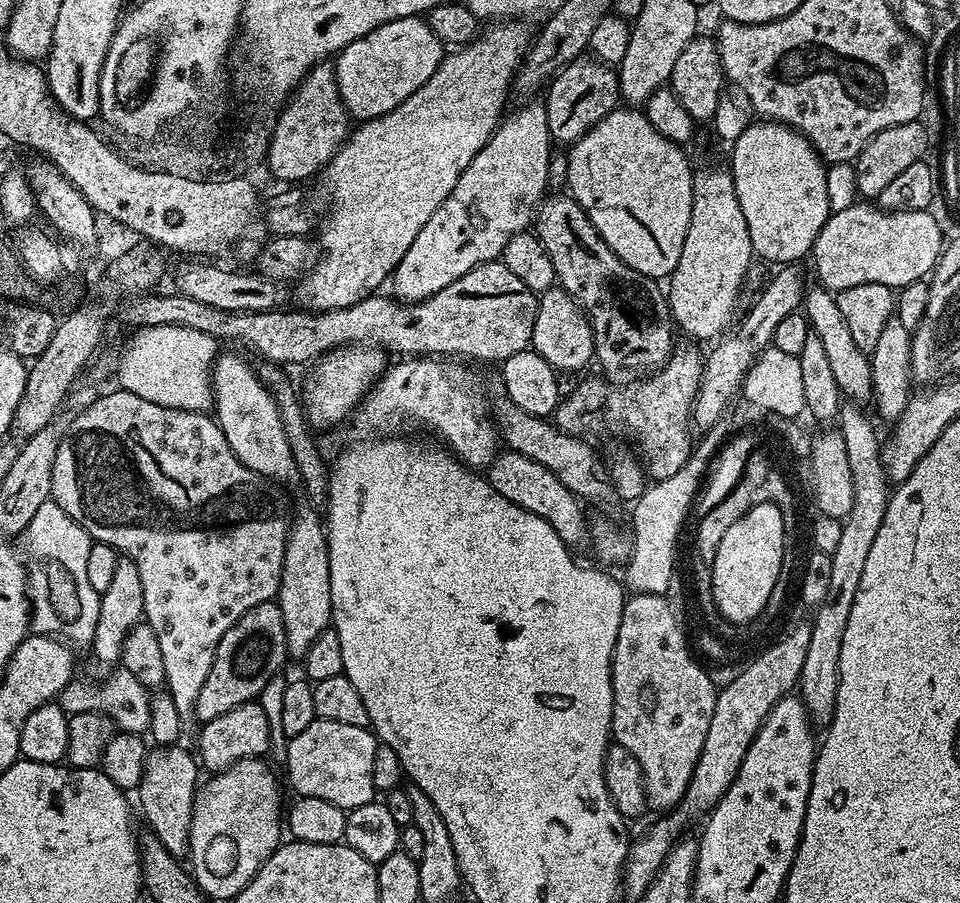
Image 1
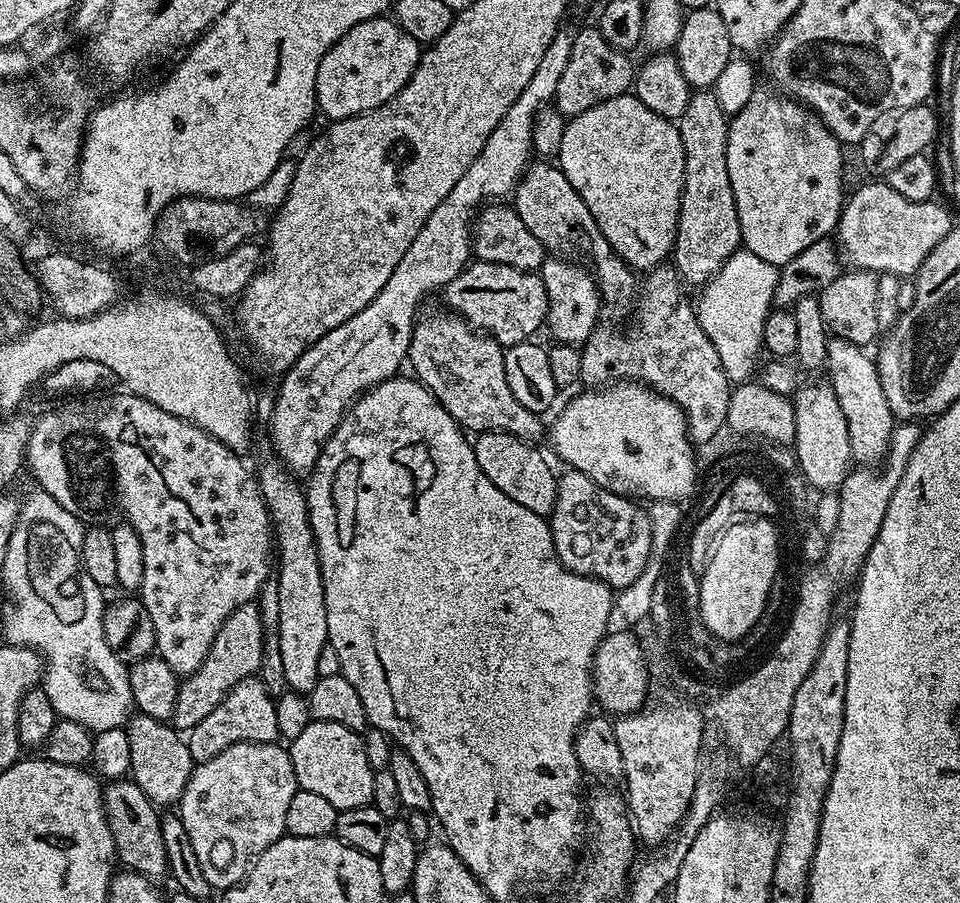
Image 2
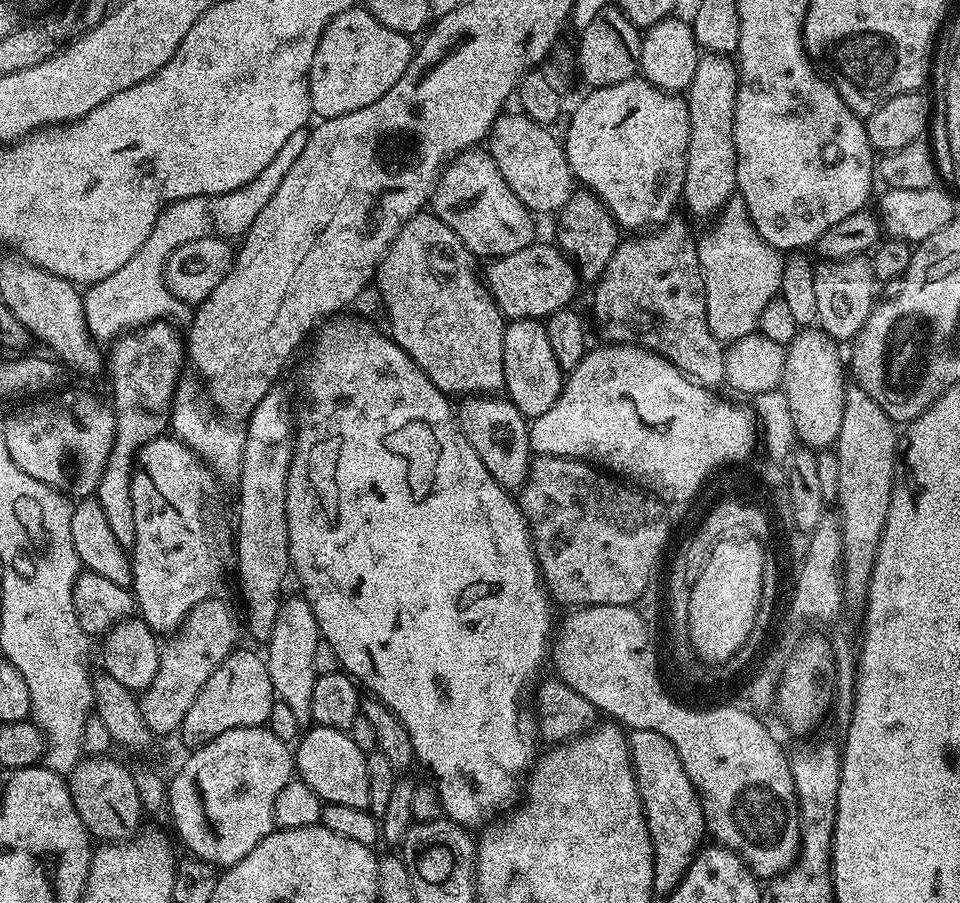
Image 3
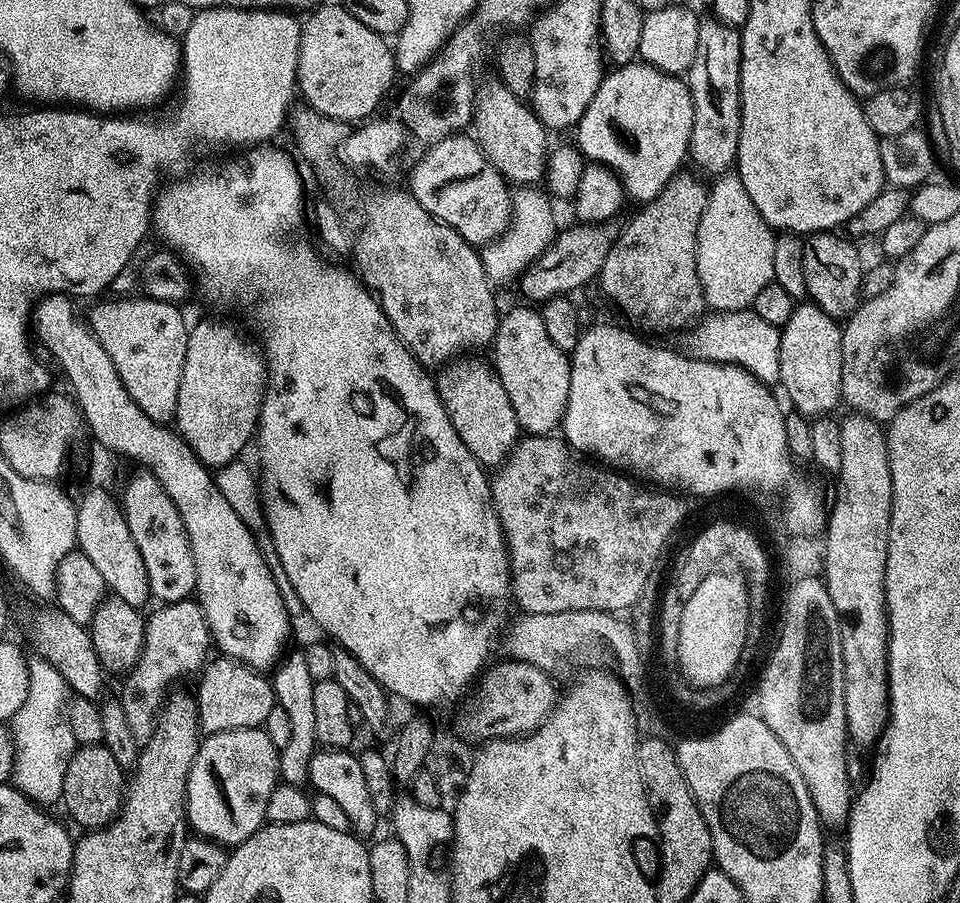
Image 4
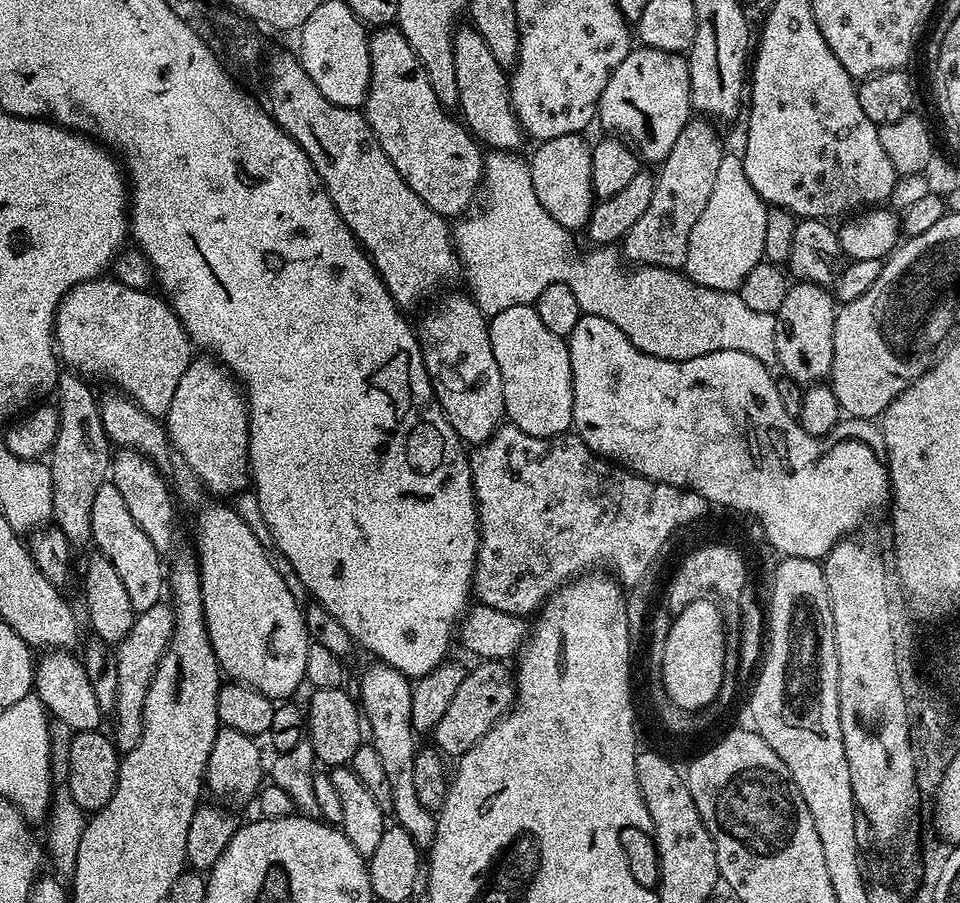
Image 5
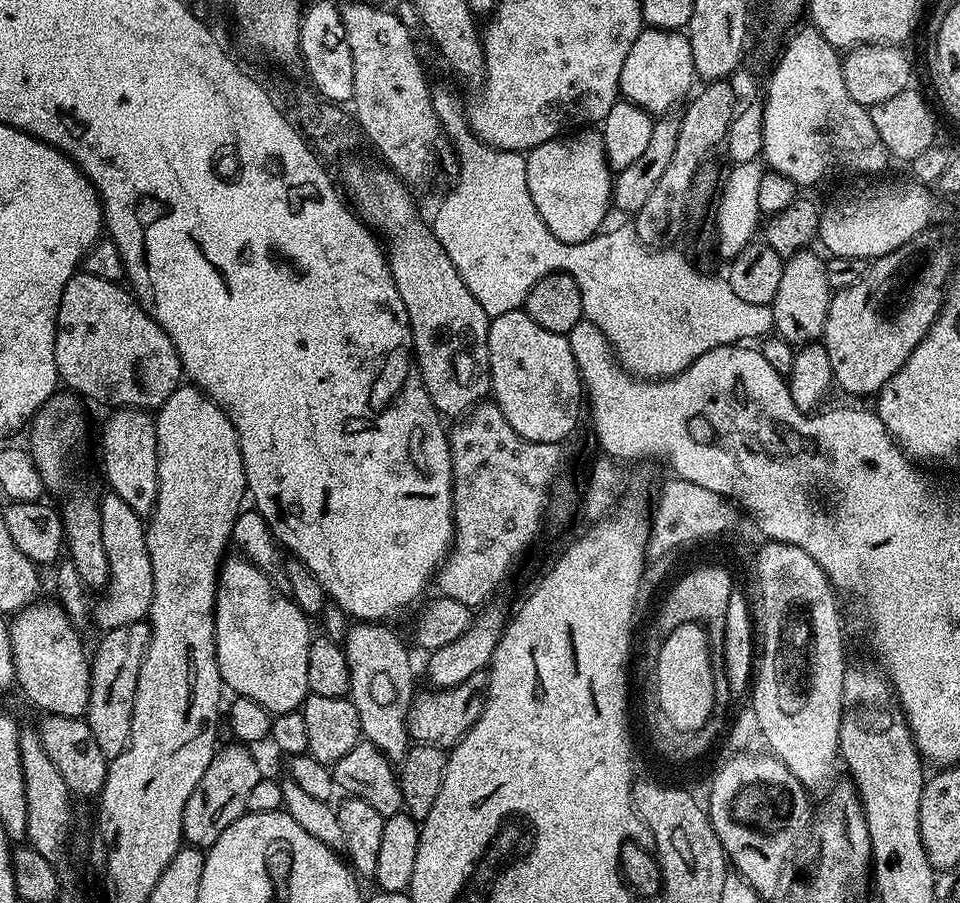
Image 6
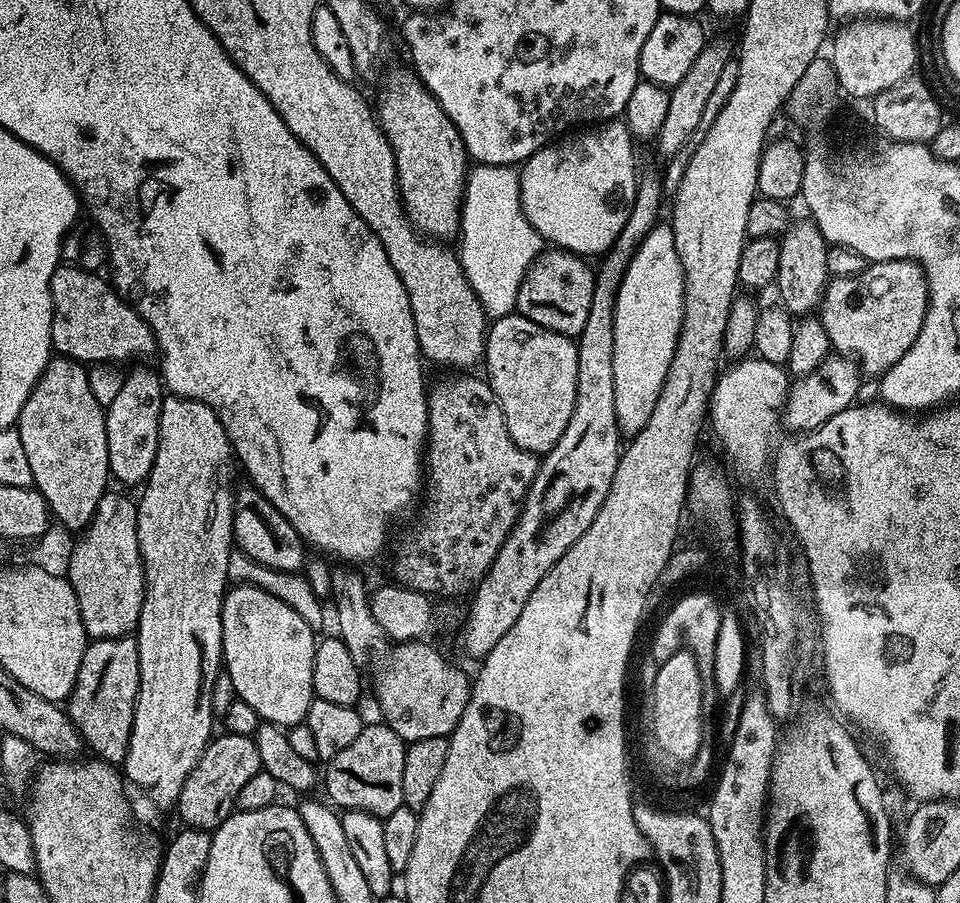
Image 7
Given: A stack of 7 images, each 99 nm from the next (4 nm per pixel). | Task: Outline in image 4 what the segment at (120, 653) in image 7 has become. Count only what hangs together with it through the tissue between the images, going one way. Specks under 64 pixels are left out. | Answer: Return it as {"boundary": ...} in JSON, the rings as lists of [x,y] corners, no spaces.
{"boundary":[[[195,599],[179,600],[173,604],[161,603],[159,607],[152,617],[147,617],[143,653],[139,663],[123,677],[124,689],[118,698],[118,705],[125,711],[130,731],[139,742],[147,742],[152,737],[169,695],[168,687],[191,672],[199,673],[210,656],[208,644],[210,648],[213,643],[208,619]]]}

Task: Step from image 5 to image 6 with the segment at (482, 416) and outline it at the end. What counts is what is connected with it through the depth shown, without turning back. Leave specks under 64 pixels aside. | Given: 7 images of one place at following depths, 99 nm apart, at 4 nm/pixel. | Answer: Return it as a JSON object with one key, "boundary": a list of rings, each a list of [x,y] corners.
{"boundary":[[[354,164],[350,170],[360,184],[360,194],[363,200],[368,202],[369,212],[390,238],[389,244],[386,244],[389,250],[388,265],[392,268],[392,277],[398,286],[398,294],[402,294],[402,302],[406,302],[408,321],[412,327],[412,347],[416,349],[416,361],[420,367],[422,382],[430,394],[430,402],[434,402],[441,417],[460,418],[471,412],[492,390],[492,371],[488,353],[490,318],[478,302],[478,298],[474,298],[474,294],[470,292],[470,286],[466,286],[466,282],[462,280],[462,274],[458,272],[454,262],[450,260],[450,254],[436,237],[431,223],[420,217],[420,212],[412,201],[413,189],[395,172],[387,167],[381,167],[370,169],[364,164]]]}

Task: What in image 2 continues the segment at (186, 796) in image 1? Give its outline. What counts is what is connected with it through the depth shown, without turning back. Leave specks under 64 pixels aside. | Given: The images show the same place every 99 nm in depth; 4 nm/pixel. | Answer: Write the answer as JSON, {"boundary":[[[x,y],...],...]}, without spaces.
{"boundary":[[[139,714],[129,715],[126,731],[130,742],[130,779],[152,804],[175,805],[194,769],[187,739],[171,723]]]}

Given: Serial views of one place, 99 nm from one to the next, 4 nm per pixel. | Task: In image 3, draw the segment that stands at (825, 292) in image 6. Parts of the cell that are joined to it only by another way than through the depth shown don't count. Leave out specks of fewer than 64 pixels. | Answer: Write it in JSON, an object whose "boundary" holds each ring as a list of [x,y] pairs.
{"boundary":[[[816,326],[797,331],[786,346],[782,391],[789,400],[797,441],[812,450],[831,449],[838,438],[838,430],[842,430],[846,360],[840,357],[840,348],[837,341]]]}

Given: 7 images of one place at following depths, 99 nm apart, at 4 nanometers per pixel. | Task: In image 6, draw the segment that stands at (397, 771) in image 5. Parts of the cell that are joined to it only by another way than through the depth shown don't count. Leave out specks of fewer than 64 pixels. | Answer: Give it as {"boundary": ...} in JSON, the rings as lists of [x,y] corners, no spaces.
{"boundary":[[[356,622],[348,629],[342,647],[350,666],[350,690],[348,696],[354,710],[358,710],[358,722],[363,739],[376,747],[387,760],[400,762],[410,747],[408,712],[412,709],[412,660],[408,648],[382,622]]]}

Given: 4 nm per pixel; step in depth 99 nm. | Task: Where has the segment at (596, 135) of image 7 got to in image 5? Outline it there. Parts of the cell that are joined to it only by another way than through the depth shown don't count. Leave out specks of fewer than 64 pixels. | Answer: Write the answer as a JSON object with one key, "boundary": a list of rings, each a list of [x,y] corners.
{"boundary":[[[571,135],[556,137],[553,140],[543,141],[537,152],[530,156],[530,167],[532,170],[532,181],[534,182],[534,194],[538,194],[538,202],[546,206],[550,218],[558,222],[563,228],[569,230],[583,229],[592,217],[594,197],[592,194],[592,149],[591,143],[584,141],[583,135]]]}

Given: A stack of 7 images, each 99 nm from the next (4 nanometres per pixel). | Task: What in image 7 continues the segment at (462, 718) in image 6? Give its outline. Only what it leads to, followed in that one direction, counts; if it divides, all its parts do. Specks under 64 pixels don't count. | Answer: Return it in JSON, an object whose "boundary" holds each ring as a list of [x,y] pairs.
{"boundary":[[[405,640],[391,645],[388,657],[376,676],[376,704],[380,707],[383,723],[388,725],[398,738],[408,744],[418,742],[422,738],[447,738],[458,726],[458,718],[462,718],[462,710],[466,710],[466,702],[472,693],[470,676],[460,668],[455,668],[440,652],[435,652],[424,640]]]}

